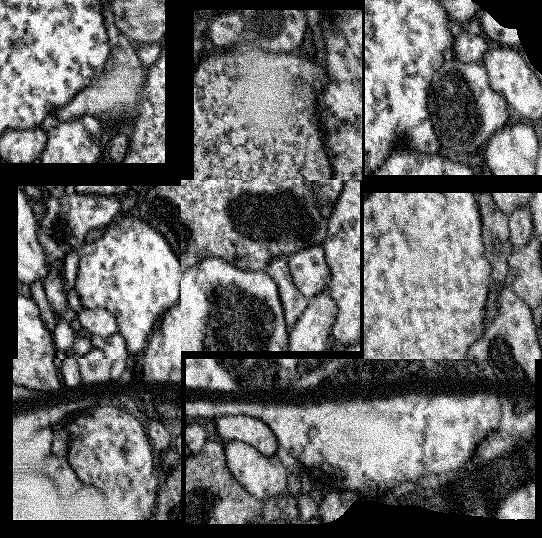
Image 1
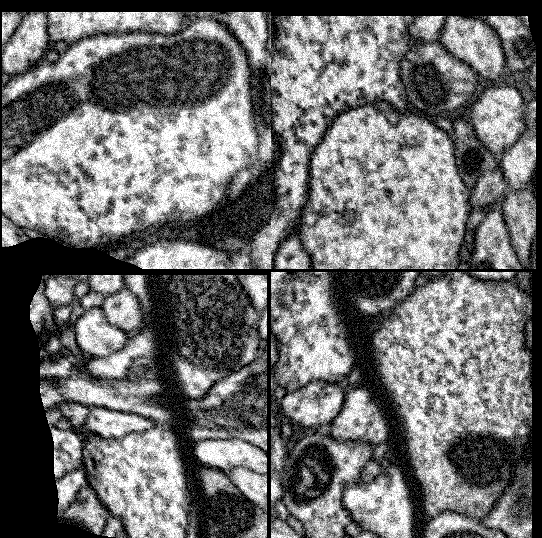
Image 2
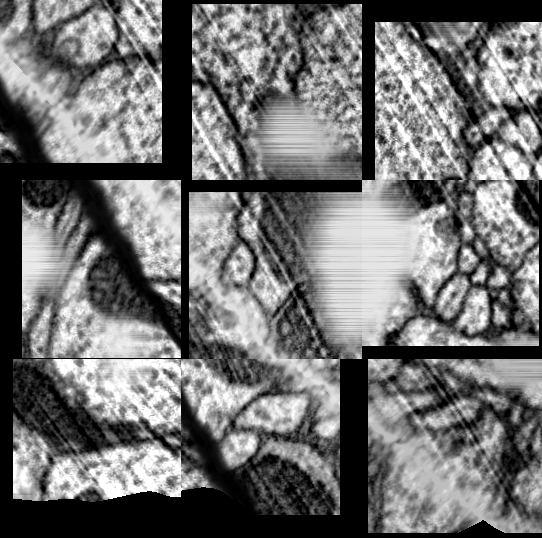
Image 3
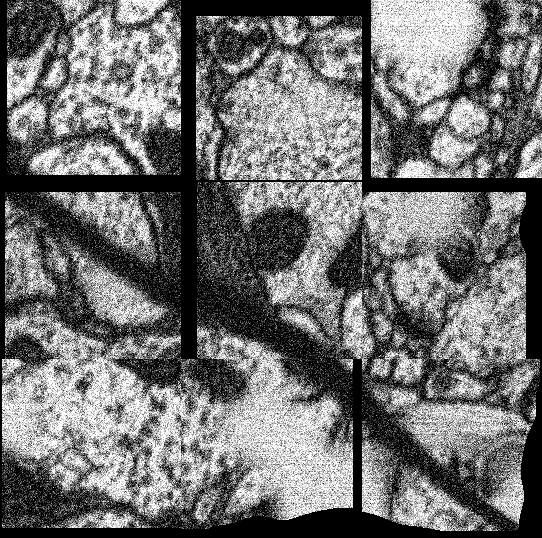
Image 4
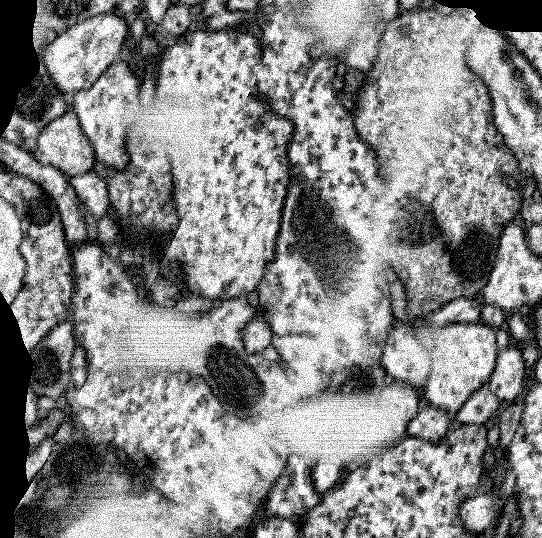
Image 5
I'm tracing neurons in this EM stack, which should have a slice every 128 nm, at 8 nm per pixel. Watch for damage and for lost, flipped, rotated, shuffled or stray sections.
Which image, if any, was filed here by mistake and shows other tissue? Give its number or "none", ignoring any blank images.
none

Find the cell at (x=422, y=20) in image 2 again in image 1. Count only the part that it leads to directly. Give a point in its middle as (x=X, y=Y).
(x=470, y=49)

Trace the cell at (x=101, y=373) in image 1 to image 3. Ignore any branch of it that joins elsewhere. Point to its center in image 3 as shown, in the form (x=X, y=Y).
(x=474, y=319)

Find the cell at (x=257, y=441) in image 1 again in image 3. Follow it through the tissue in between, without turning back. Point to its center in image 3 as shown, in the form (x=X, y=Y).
(x=280, y=414)

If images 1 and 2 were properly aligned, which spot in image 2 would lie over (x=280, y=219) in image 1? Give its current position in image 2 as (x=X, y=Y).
(x=522, y=465)

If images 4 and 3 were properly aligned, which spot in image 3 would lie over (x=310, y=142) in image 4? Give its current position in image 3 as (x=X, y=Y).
(x=400, y=97)

